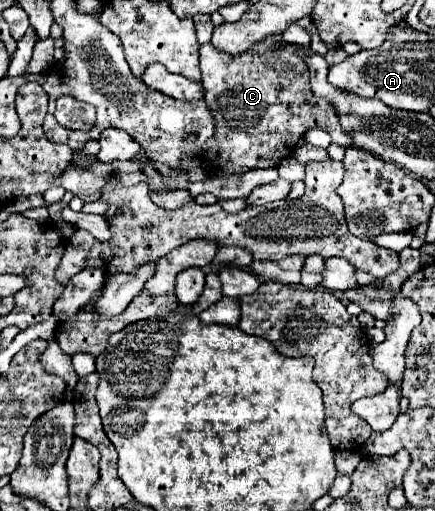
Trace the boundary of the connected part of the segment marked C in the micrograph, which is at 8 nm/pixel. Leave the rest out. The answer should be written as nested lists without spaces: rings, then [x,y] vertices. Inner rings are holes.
[[[282,33],[264,37],[248,51],[240,55],[228,55],[216,49],[212,43],[200,45],[200,69],[202,69],[202,87],[204,87],[204,103],[214,117],[214,135],[202,145],[202,159],[214,169],[216,177],[230,177],[232,173],[246,173],[248,169],[270,169],[278,167],[284,157],[290,157],[296,149],[298,139],[312,127],[320,127],[334,137],[334,143],[342,147],[350,147],[350,135],[342,131],[338,121],[338,113],[334,105],[316,97],[310,89],[310,71],[304,55],[312,55],[310,49],[294,49],[294,45],[282,39]]]

